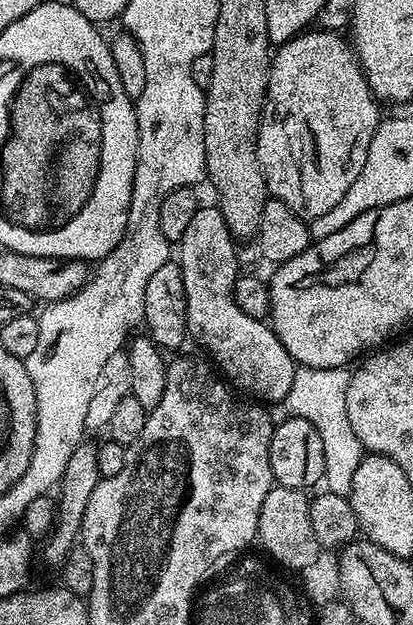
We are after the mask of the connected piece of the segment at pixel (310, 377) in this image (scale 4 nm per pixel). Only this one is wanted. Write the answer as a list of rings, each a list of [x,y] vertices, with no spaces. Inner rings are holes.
[[[296,368],[293,375],[293,387],[289,387],[289,395],[281,402],[282,408],[287,408],[286,412],[290,416],[309,419],[309,423],[313,423],[313,427],[317,427],[317,435],[321,435],[321,447],[325,447],[325,471],[323,472],[322,484],[325,486],[326,492],[336,493],[346,498],[350,498],[353,474],[357,472],[357,467],[365,455],[361,439],[357,439],[357,431],[353,431],[353,426],[349,423],[349,411],[345,411],[345,391],[349,391],[350,378],[351,373],[346,368]]]

